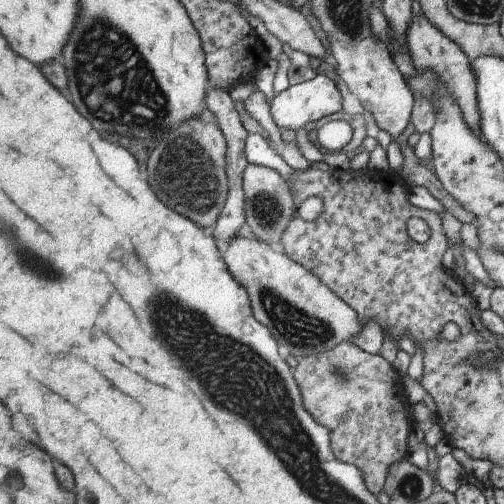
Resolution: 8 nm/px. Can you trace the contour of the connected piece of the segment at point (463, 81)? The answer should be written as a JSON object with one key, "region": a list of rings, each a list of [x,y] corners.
{"region":[[[423,13],[412,14],[412,22],[406,32],[406,46],[411,53],[416,70],[436,72],[436,76],[448,88],[456,106],[460,108],[464,122],[468,122],[468,128],[472,128],[478,136],[481,136],[480,112],[478,112],[478,104],[476,104],[476,80],[474,80],[474,72],[472,72],[472,60],[468,59],[462,48],[458,44],[454,44],[448,36],[444,36]]]}

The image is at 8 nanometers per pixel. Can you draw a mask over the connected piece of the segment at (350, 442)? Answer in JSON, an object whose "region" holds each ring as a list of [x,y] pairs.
{"region":[[[344,341],[328,352],[304,357],[294,371],[308,412],[312,412],[311,415],[331,432],[336,458],[359,468],[367,487],[377,495],[388,478],[388,468],[400,460],[408,460],[408,436],[414,428],[415,417],[404,394],[403,368],[390,365],[381,355],[368,353],[351,341]]]}

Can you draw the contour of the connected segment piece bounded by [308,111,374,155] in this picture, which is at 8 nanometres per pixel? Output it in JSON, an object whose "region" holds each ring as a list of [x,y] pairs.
{"region":[[[342,111],[333,113],[329,116],[324,116],[323,118],[320,118],[320,120],[315,121],[316,124],[314,124],[314,129],[308,132],[308,138],[310,142],[312,142],[312,145],[317,145],[316,132],[318,132],[324,124],[328,124],[328,122],[333,122],[336,120],[344,120],[353,130],[352,140],[345,147],[343,147],[342,150],[340,150],[341,152],[350,153],[352,155],[355,150],[360,150],[360,148],[366,151],[374,148],[374,146],[359,146],[363,144],[363,140],[367,137],[366,122],[364,121],[362,115],[350,115],[348,113],[343,113]]]}

